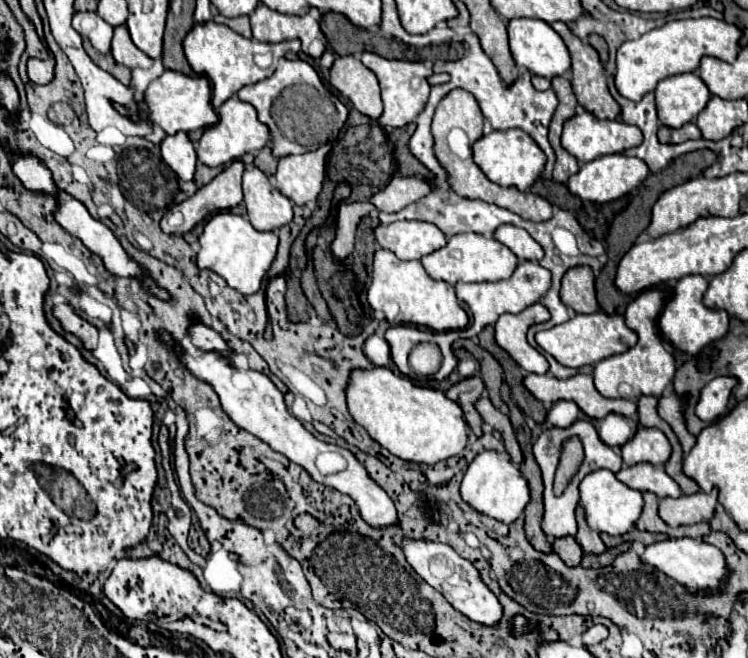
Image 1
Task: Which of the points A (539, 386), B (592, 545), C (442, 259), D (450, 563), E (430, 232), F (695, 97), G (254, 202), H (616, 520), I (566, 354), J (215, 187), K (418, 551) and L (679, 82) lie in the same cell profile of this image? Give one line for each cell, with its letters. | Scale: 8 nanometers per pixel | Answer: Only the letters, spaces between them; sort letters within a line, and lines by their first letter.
A
B
C
D K
E
F L
G
H
I
J

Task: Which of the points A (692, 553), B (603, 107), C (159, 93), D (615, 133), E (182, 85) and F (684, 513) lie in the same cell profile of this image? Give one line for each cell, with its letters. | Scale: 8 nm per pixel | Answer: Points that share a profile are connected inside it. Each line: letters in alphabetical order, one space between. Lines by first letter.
A
B
C E
D
F

